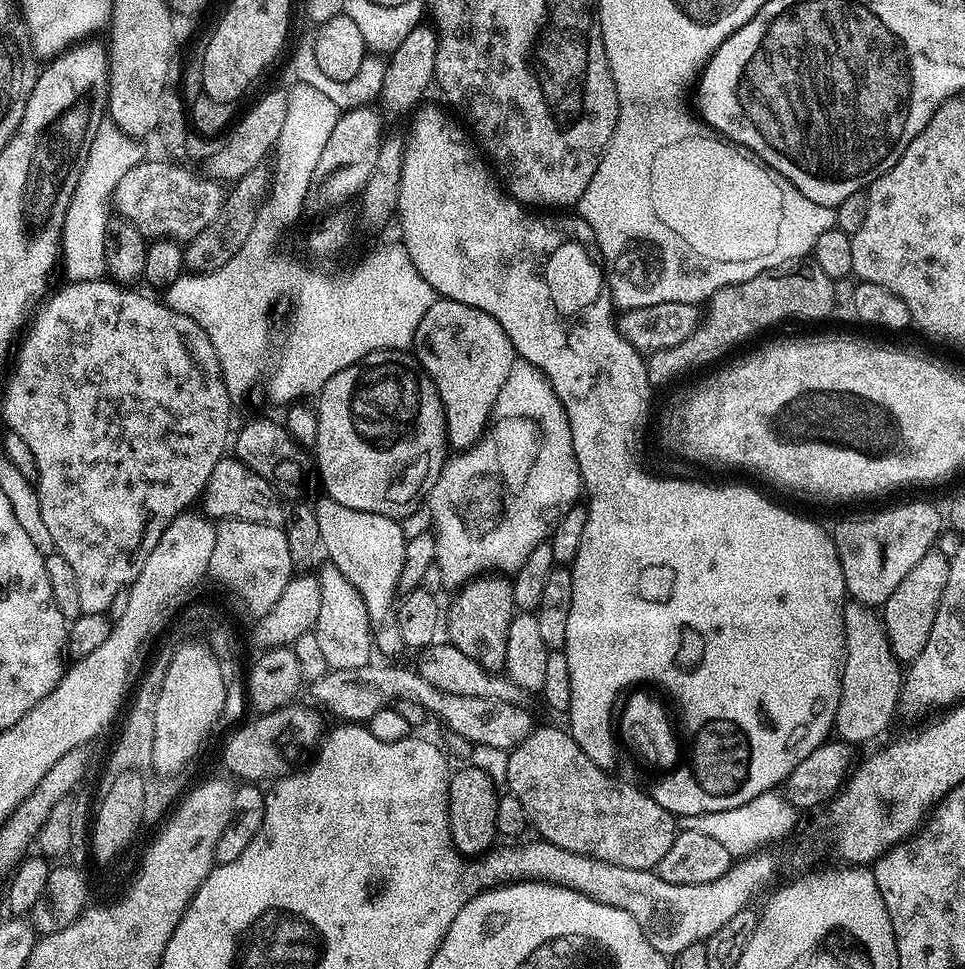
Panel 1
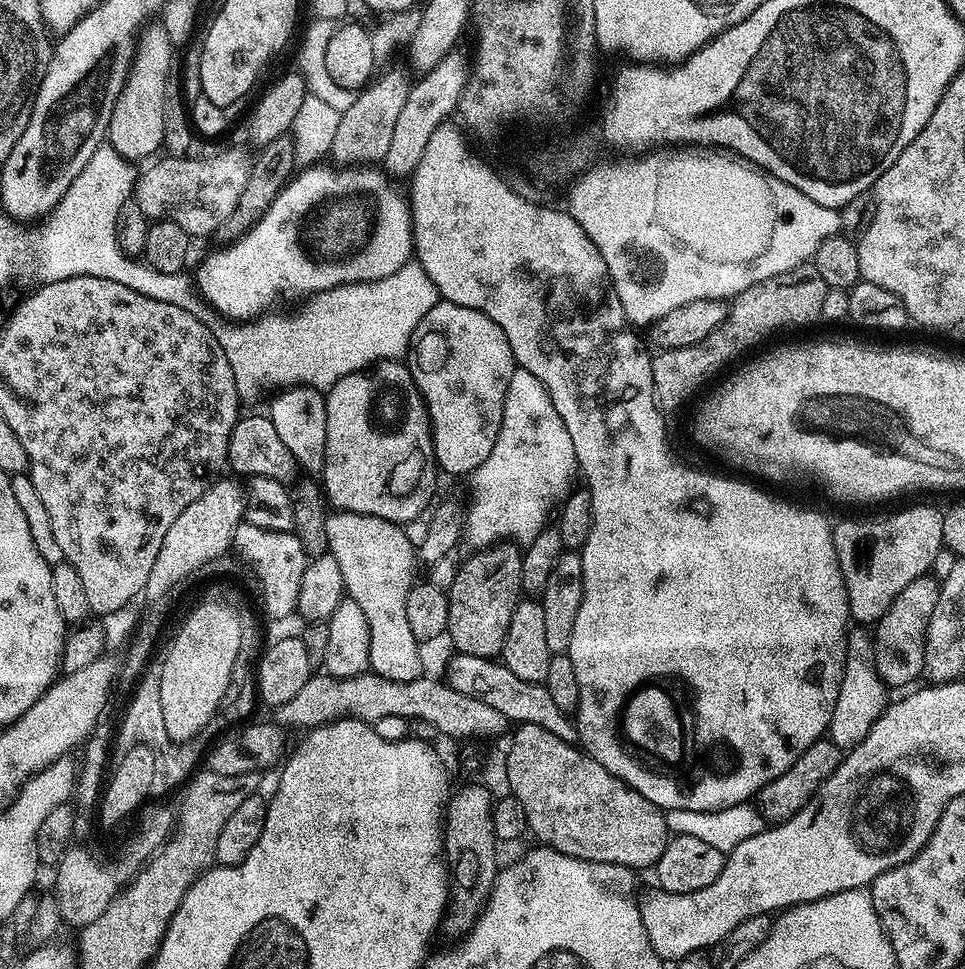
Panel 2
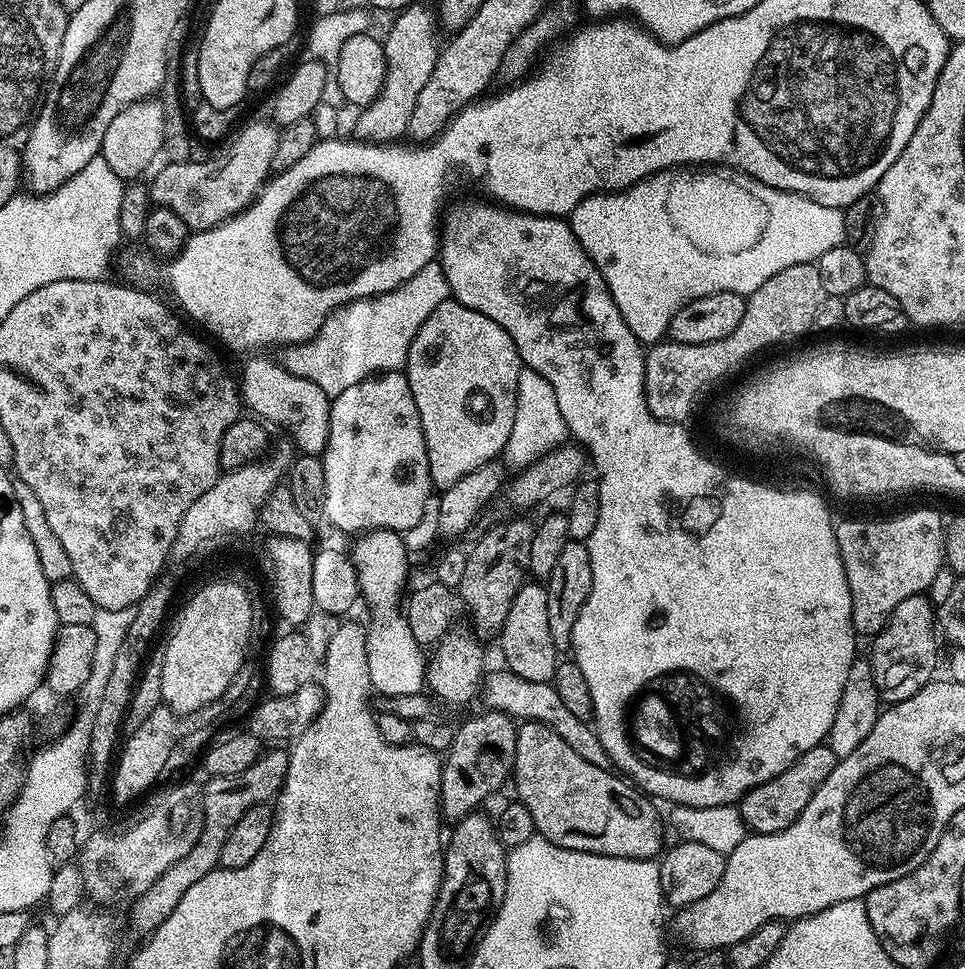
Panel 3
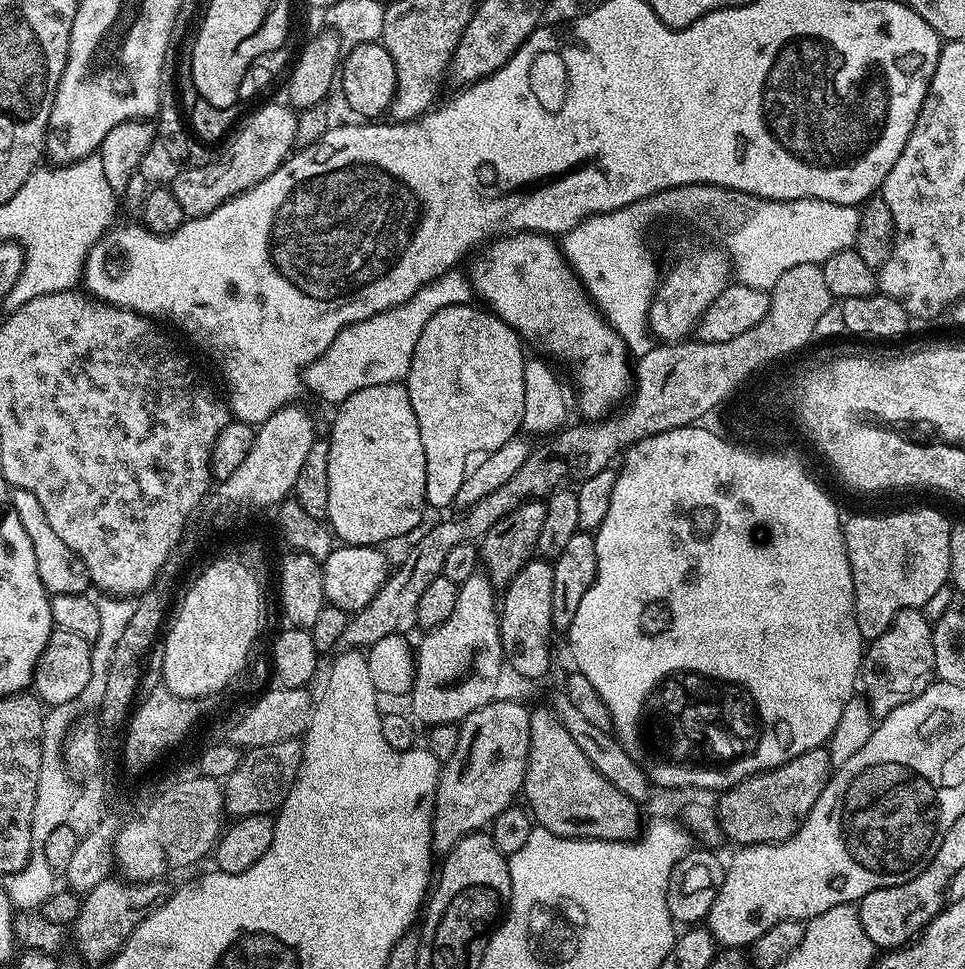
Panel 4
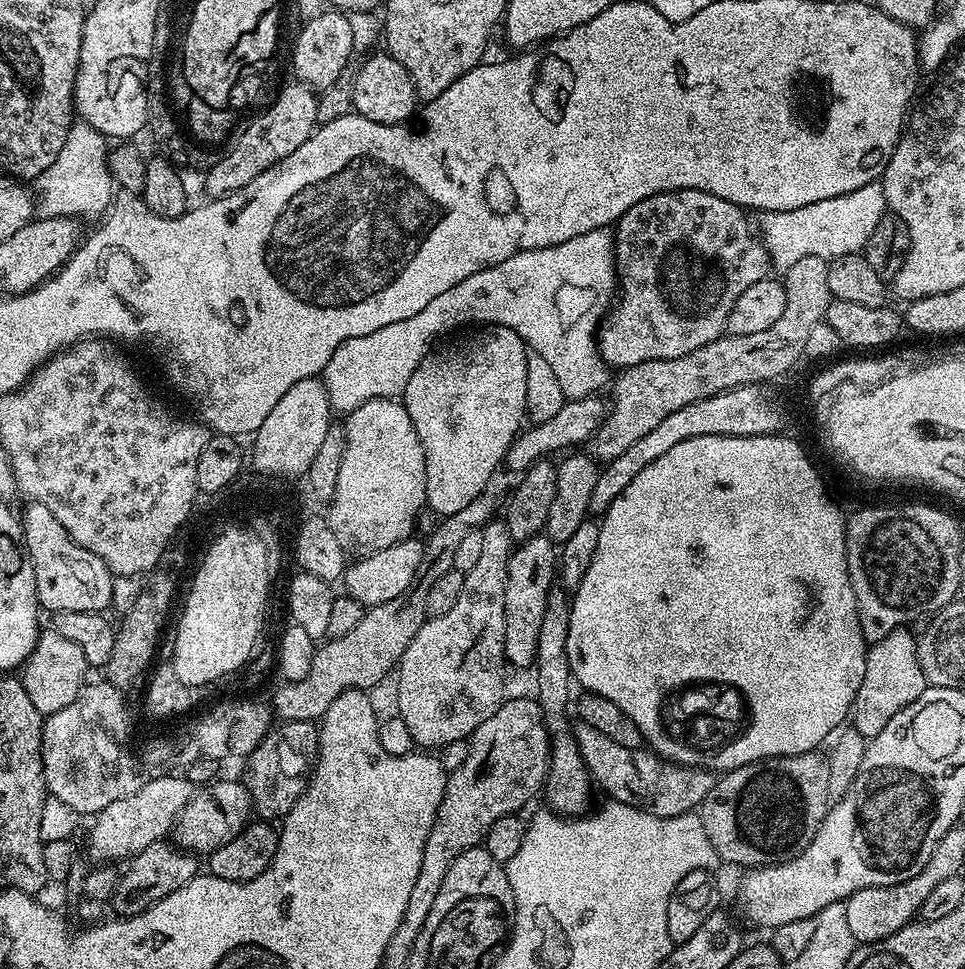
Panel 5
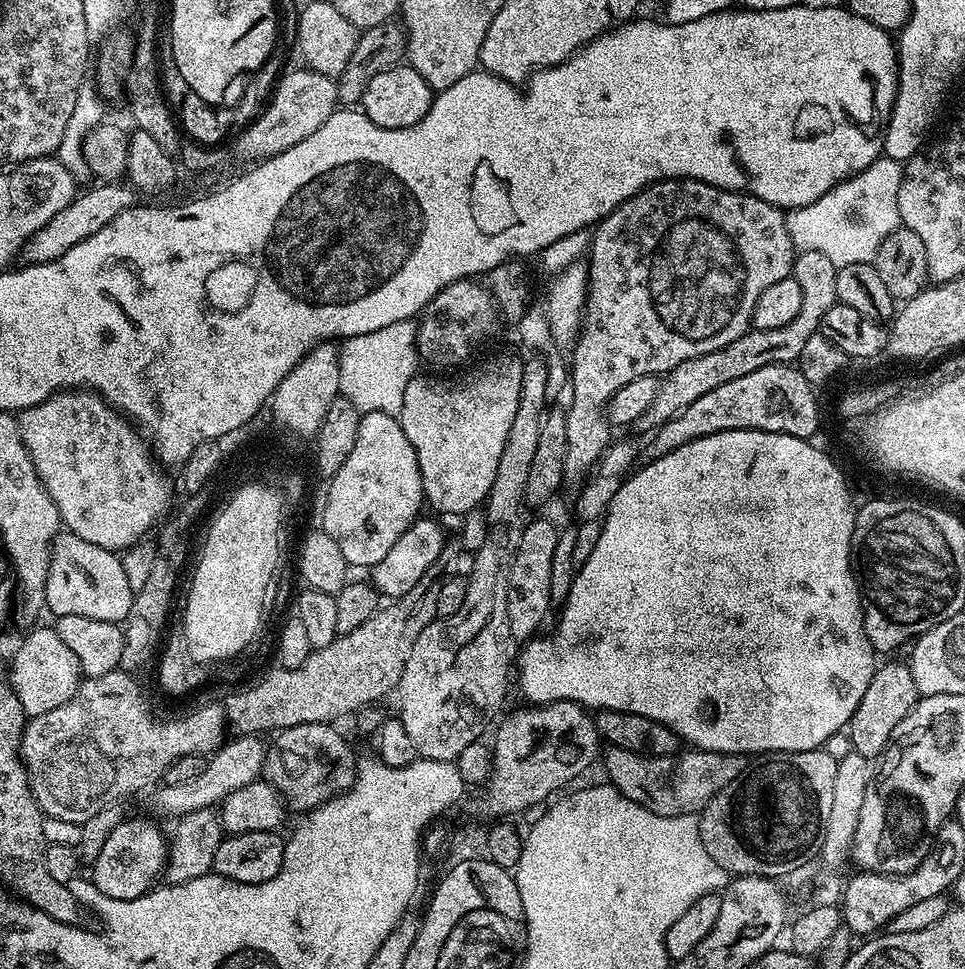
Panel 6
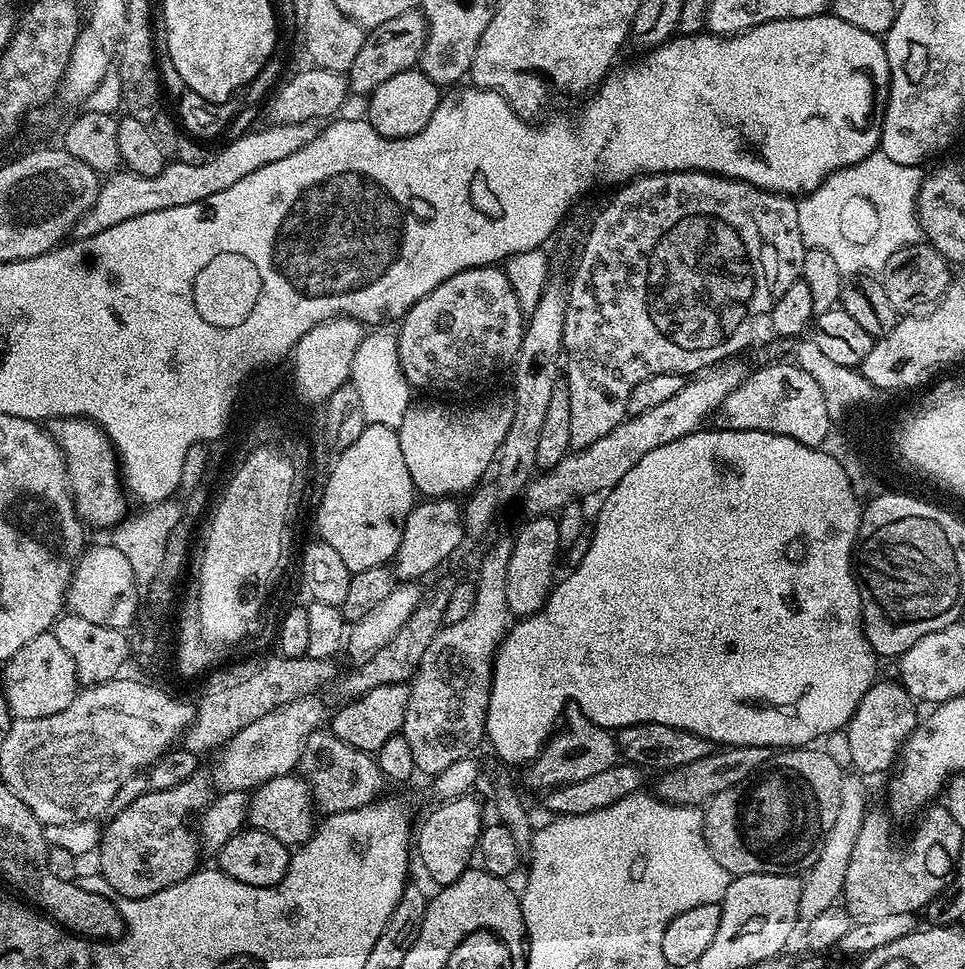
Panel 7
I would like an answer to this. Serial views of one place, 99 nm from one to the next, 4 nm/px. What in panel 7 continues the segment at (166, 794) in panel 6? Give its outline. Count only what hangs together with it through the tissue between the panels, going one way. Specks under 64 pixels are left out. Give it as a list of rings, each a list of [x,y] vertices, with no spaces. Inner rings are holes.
[[[304,697],[281,708],[275,708],[270,714],[262,714],[250,726],[238,730],[219,753],[220,765],[216,768],[216,784],[220,790],[242,792],[254,790],[259,784],[265,784],[275,776],[286,776],[292,767],[300,764],[300,754],[310,733],[317,731],[325,723],[324,704],[320,698]]]

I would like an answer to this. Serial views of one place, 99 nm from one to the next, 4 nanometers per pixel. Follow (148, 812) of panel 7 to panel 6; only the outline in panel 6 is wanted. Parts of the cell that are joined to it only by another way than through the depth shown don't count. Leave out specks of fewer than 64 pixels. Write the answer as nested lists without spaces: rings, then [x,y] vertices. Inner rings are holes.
[[[125,818],[115,826],[109,838],[103,843],[98,858],[90,865],[92,872],[91,887],[102,890],[106,898],[133,900],[146,894],[161,879],[168,863],[169,841],[160,833],[160,828],[152,820],[131,820]]]

